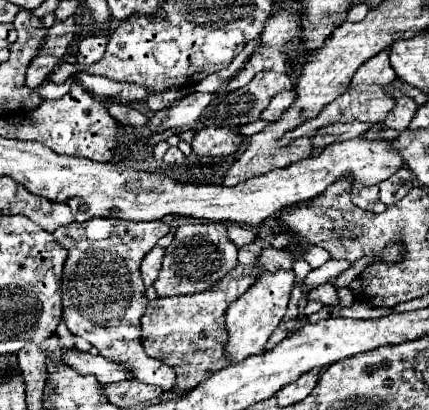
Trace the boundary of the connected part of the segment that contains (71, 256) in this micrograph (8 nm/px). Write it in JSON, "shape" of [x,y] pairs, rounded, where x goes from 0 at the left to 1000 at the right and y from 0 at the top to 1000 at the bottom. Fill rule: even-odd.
{"shape":[[[219,529],[196,544],[163,544],[145,549],[145,559],[126,563],[126,583],[135,598],[145,598],[159,612],[159,632],[149,641],[145,666],[145,744],[149,744],[149,783],[159,802],[210,832],[238,871],[270,880],[280,890],[294,890],[294,905],[308,924],[345,934],[345,939],[373,939],[382,954],[396,954],[406,944],[406,900],[396,900],[387,885],[354,876],[340,866],[331,837],[326,837],[326,773],[345,744],[345,729],[336,720],[336,690],[326,680],[326,637],[331,627],[368,593],[373,578],[396,568],[396,549],[382,539],[266,539],[261,529]]]}

